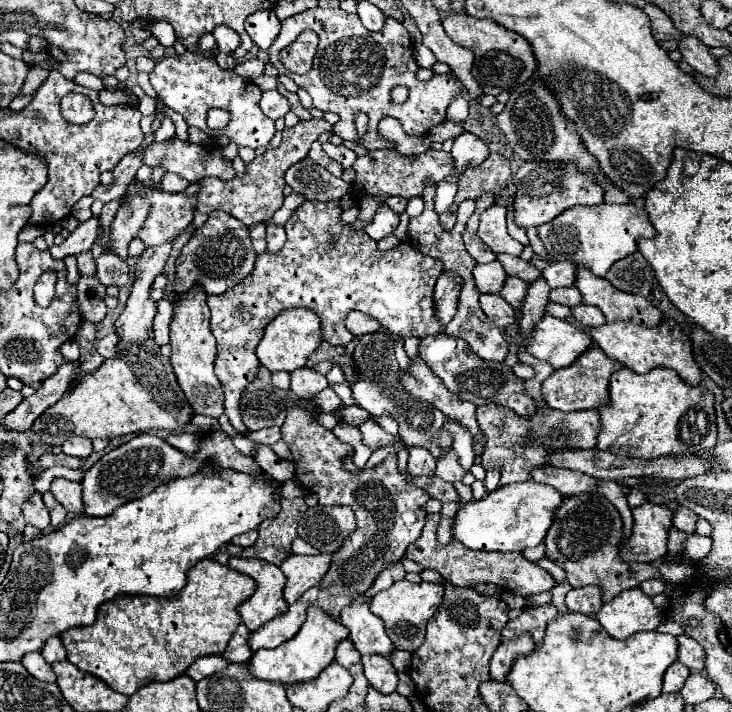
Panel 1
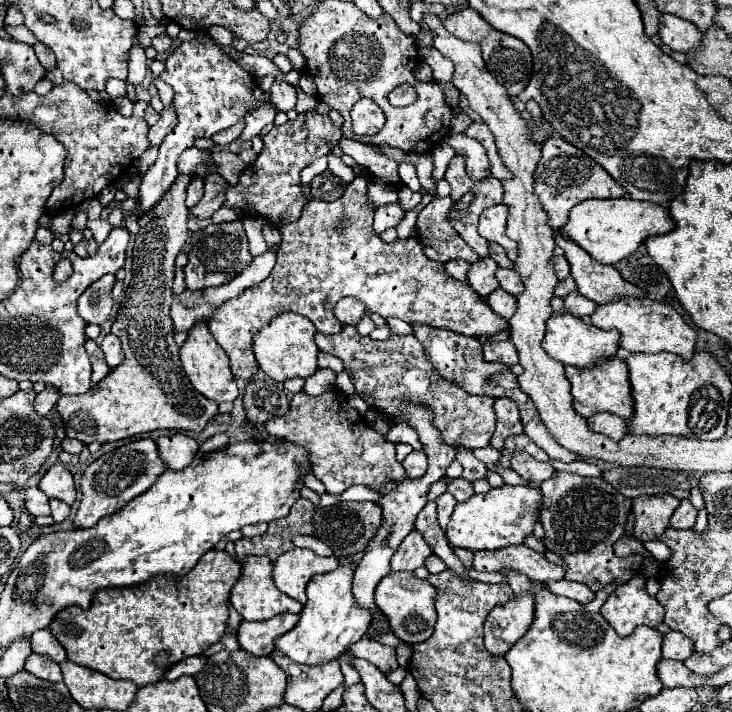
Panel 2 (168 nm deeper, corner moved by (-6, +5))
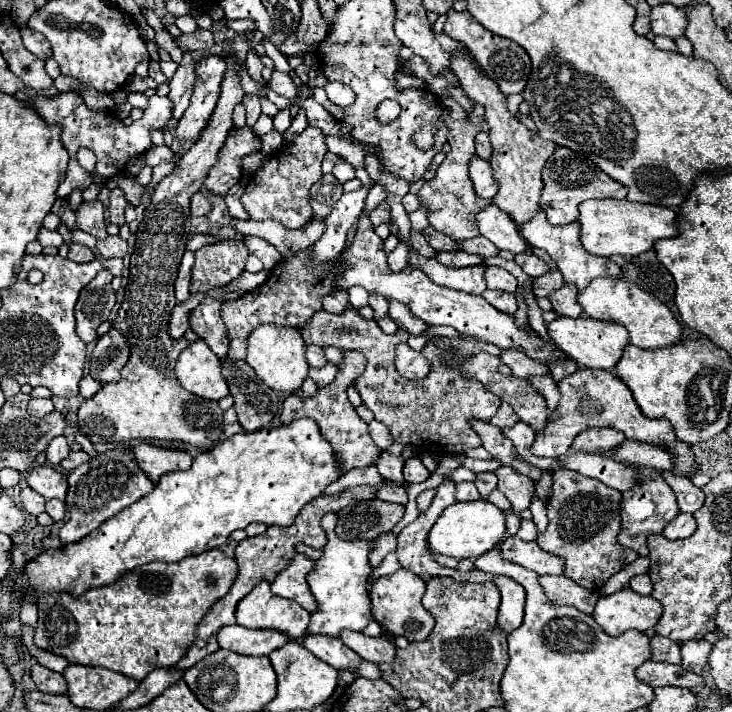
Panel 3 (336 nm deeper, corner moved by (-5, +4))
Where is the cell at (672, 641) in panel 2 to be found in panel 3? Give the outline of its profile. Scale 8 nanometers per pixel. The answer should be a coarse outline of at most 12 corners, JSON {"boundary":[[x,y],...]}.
{"boundary":[[669,637],[651,639],[651,659],[679,665],[681,647]]}

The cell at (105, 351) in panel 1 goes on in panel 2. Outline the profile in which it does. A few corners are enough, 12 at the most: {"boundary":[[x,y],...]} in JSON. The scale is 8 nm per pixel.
{"boundary":[[104,336],[102,352],[110,370],[124,360],[120,340]]}

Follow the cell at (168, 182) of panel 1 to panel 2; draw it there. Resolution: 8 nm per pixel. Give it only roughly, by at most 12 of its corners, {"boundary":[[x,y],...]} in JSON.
{"boundary":[[198,176],[188,186],[186,206],[194,208],[204,194],[204,180]]}

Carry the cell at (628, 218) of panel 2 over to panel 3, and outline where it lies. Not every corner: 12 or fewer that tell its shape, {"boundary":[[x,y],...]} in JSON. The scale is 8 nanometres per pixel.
{"boundary":[[627,199],[579,205],[597,257],[639,255],[675,237],[677,211]]}

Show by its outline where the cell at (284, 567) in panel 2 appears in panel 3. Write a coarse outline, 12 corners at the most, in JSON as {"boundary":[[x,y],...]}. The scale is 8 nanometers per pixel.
{"boundary":[[297,553],[275,577],[271,591],[313,611],[305,581],[315,561]]}

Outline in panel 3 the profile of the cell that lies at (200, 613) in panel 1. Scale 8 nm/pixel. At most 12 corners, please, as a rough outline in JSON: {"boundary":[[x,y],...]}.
{"boundary":[[219,549],[41,597],[35,643],[143,681],[197,639]]}

